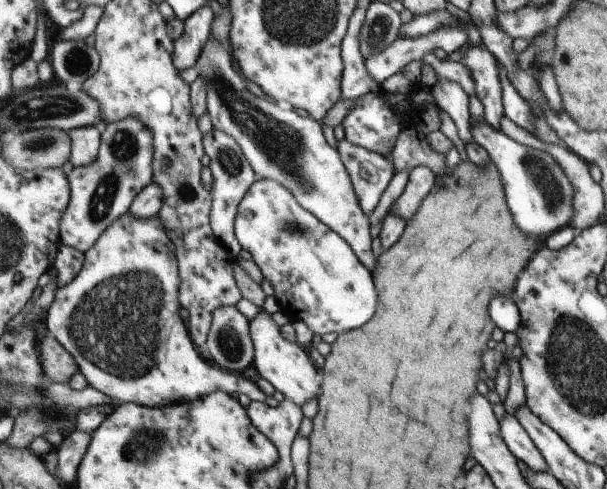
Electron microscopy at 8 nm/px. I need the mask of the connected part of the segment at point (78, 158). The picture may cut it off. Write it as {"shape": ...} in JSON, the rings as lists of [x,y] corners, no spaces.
{"shape":[[[82,126],[68,131],[72,138],[71,161],[75,167],[86,167],[94,164],[101,146],[101,127]]]}

